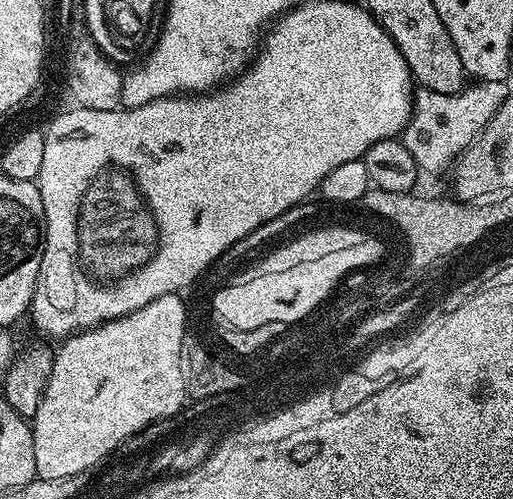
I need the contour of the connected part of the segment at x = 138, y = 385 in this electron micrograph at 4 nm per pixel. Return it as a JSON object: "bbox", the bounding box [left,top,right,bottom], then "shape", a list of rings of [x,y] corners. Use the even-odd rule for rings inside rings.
{"bbox":[31,294,186,479],"shape":[[[180,294],[164,295],[143,309],[135,309],[118,319],[109,319],[97,327],[89,327],[68,336],[56,348],[51,377],[43,393],[43,401],[34,413],[31,426],[35,441],[35,469],[43,479],[69,477],[98,455],[108,451],[122,436],[142,423],[173,411],[181,400],[182,382],[178,370],[178,344],[181,340],[181,309],[186,300]]]}

